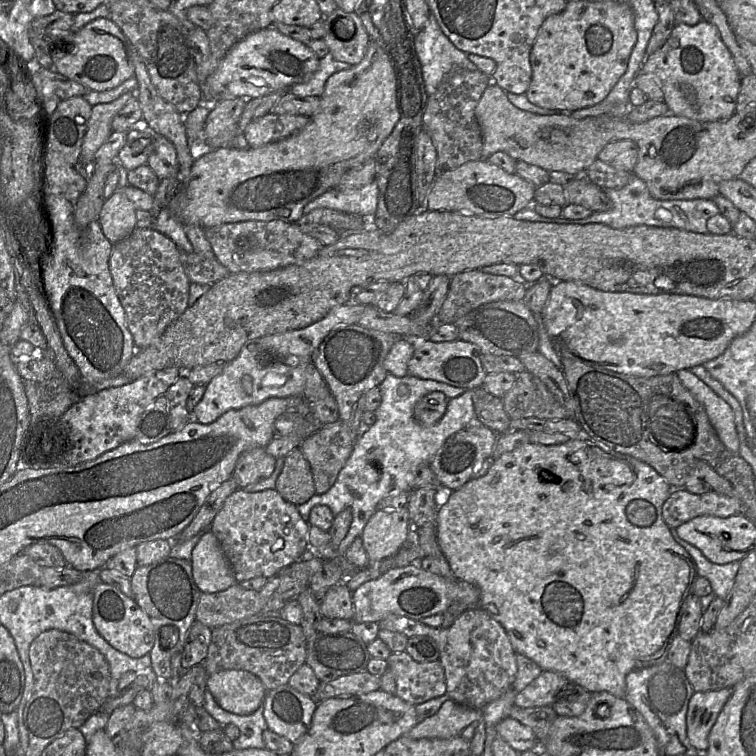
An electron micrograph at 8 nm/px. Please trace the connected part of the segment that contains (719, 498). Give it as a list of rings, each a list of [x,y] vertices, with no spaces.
[[[674,488],[662,506],[662,516],[669,529],[677,529],[681,524],[702,515],[727,518],[738,514],[743,514],[741,504],[715,491],[693,494],[684,488]]]

